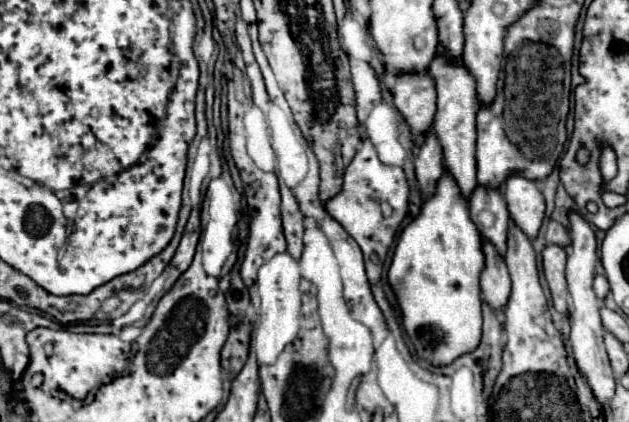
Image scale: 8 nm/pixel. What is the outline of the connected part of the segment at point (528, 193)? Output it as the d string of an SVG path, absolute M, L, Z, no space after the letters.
M513 174L505 180L503 194L511 220L515 220L515 224L519 224L527 236L535 238L545 216L545 200L537 188L537 182Z

